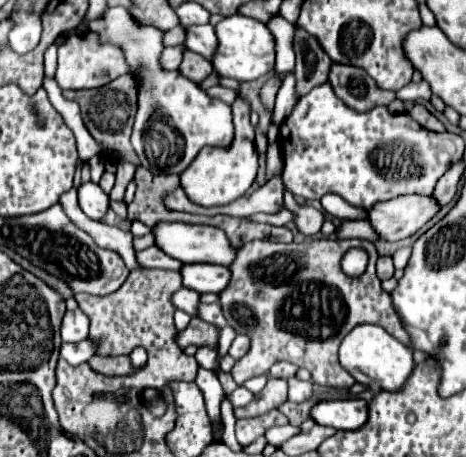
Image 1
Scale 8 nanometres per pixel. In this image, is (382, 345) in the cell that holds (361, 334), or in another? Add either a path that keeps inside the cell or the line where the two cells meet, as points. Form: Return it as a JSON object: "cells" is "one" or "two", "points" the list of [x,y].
{"cells":"one","points":[[372,344]]}

